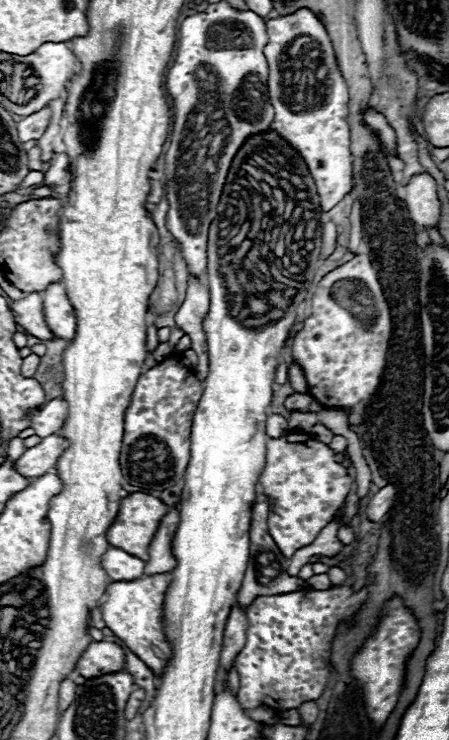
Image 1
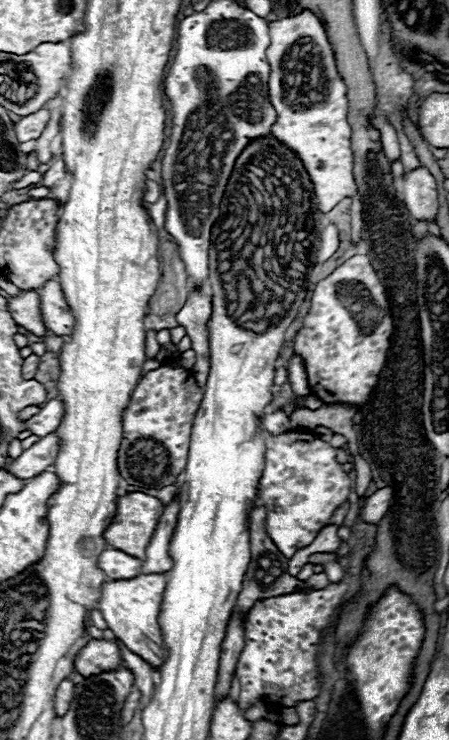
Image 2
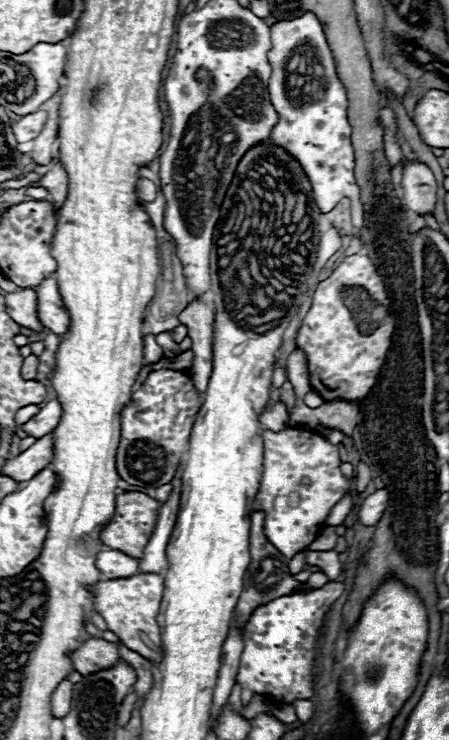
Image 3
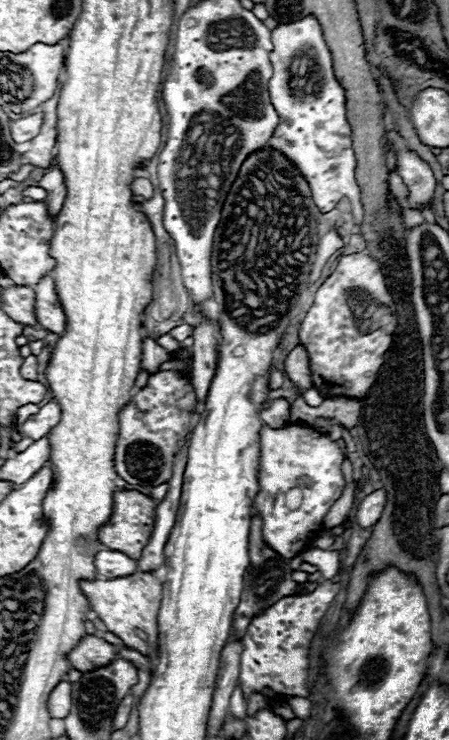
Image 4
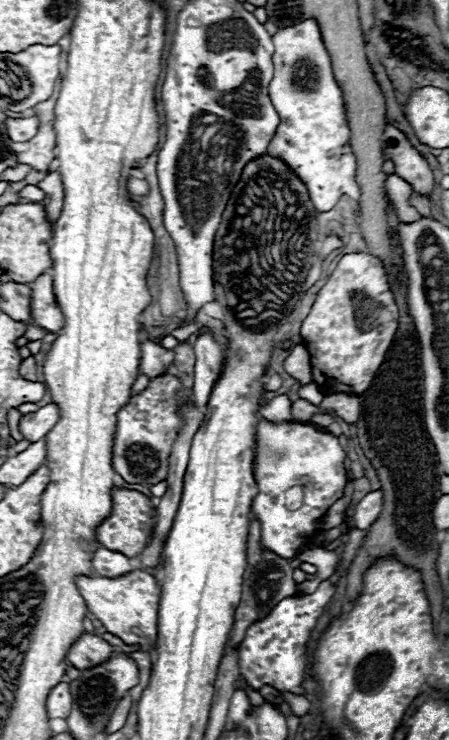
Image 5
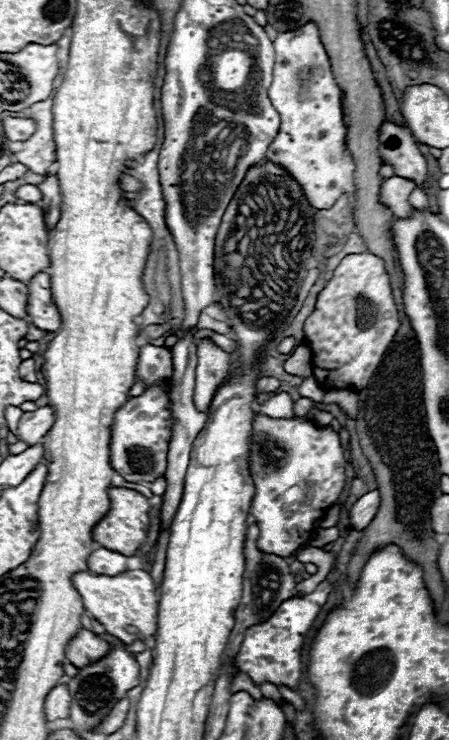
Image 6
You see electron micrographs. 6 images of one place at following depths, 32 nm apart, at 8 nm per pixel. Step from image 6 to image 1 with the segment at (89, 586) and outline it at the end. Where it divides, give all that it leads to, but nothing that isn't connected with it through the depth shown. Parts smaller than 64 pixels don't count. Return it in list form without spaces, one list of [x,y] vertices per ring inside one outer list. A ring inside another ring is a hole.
[[[156,574],[156,576],[144,576],[136,580],[124,580],[124,582],[110,582],[106,586],[106,600],[100,604],[102,616],[106,626],[118,636],[140,660],[144,660],[156,674],[162,674],[164,664],[170,658],[170,646],[166,642],[166,636],[162,632],[162,602],[168,588],[170,576]]]

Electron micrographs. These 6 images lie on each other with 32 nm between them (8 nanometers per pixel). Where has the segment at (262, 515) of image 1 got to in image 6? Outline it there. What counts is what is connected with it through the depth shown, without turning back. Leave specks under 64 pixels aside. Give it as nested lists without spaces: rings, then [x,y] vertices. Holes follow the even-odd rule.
[[[252,524],[248,526],[248,532],[246,532],[246,540],[244,540],[244,558],[246,558],[246,568],[244,568],[244,588],[242,588],[242,600],[236,608],[236,614],[234,614],[234,628],[230,632],[230,640],[228,640],[228,646],[226,646],[226,658],[228,660],[234,660],[236,658],[236,652],[238,652],[238,646],[242,642],[242,636],[244,636],[244,630],[254,626],[254,624],[262,624],[266,622],[274,612],[276,608],[288,600],[292,596],[292,590],[296,586],[296,580],[294,576],[290,574],[290,566],[286,562],[286,558],[282,556],[276,556],[276,554],[264,554],[256,548],[256,540],[258,540],[258,526]]]

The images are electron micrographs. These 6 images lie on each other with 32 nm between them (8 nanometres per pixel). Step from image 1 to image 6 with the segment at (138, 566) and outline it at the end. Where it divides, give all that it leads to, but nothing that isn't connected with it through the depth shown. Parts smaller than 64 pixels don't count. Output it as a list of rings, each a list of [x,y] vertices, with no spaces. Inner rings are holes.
[[[98,548],[90,552],[88,556],[88,568],[92,572],[106,572],[108,576],[114,576],[114,572],[122,572],[126,566],[126,556],[108,548]]]

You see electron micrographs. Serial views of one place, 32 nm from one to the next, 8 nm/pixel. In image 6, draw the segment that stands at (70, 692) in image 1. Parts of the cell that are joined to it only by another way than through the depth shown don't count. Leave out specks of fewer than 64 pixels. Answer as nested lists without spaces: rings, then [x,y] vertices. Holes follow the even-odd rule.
[[[60,684],[50,690],[44,702],[44,716],[46,722],[54,722],[58,718],[68,718],[70,714],[70,694],[66,684]]]

